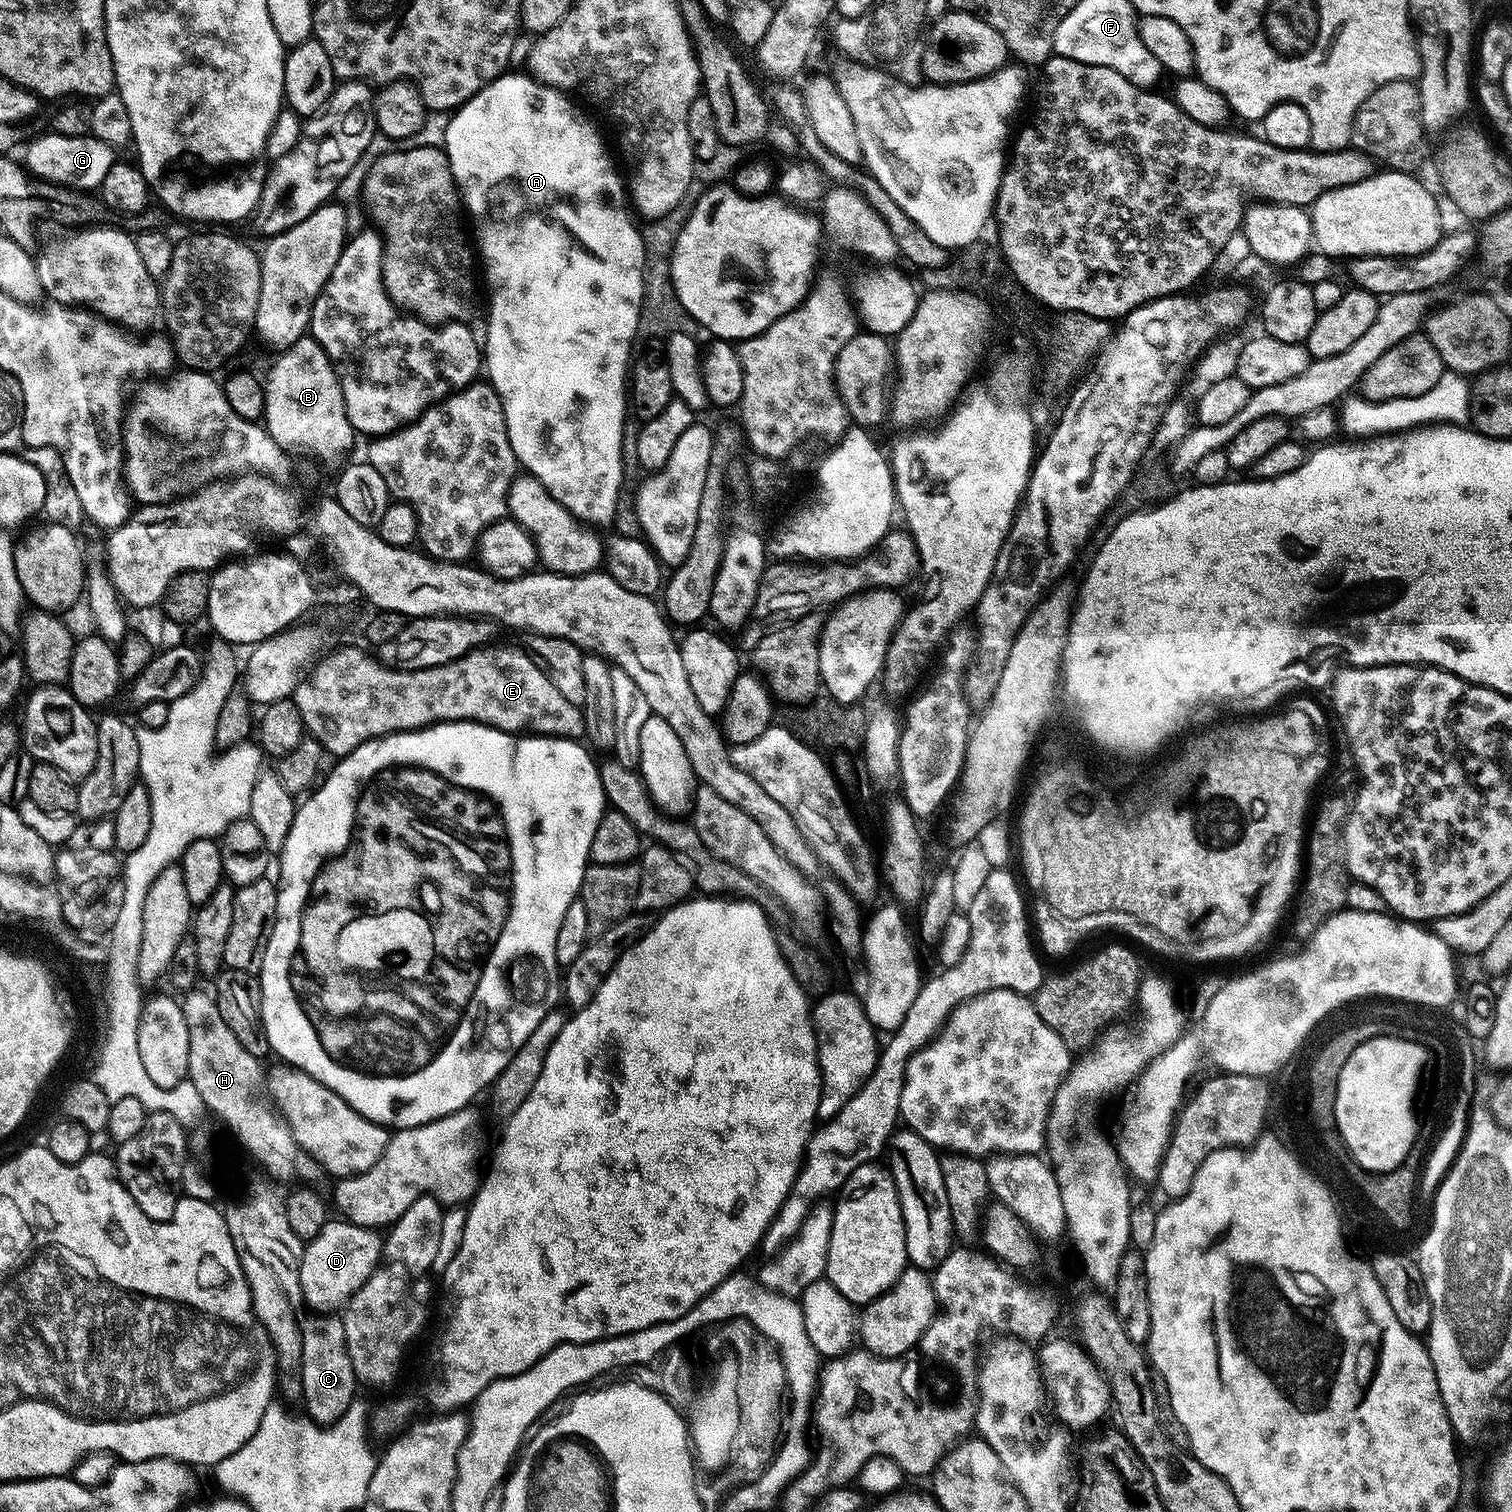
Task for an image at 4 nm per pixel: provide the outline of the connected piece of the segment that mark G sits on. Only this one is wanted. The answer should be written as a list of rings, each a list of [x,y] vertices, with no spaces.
[[[49,131],[47,135],[29,139],[23,149],[23,151],[25,150],[24,160],[22,159],[23,167],[33,177],[53,182],[57,186],[69,186],[68,184],[70,184],[74,188],[96,190],[99,189],[102,178],[106,178],[110,166],[114,166],[118,162],[117,149],[91,134],[60,136],[54,131]]]

